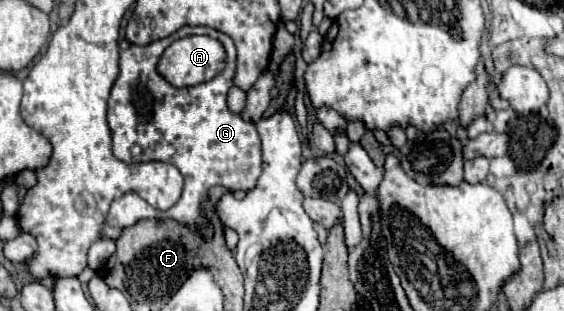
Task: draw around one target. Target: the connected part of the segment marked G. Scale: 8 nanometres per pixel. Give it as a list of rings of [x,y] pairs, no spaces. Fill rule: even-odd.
[[[181,27],[171,37],[163,37],[159,41],[153,41],[151,45],[131,45],[129,49],[119,53],[119,75],[117,75],[111,95],[109,95],[109,115],[107,115],[107,123],[109,123],[109,129],[113,135],[113,153],[123,163],[141,163],[141,161],[171,163],[181,171],[181,175],[185,179],[185,187],[183,187],[179,201],[167,211],[159,211],[159,209],[151,207],[137,193],[125,193],[123,197],[119,197],[117,201],[111,203],[109,215],[103,225],[103,237],[117,239],[125,227],[135,225],[141,219],[167,219],[169,217],[169,219],[175,219],[177,223],[189,227],[191,231],[201,233],[205,239],[211,239],[213,225],[203,211],[203,201],[207,199],[207,191],[213,185],[225,185],[231,191],[237,191],[237,189],[251,191],[257,185],[257,179],[261,173],[261,139],[257,135],[255,123],[241,119],[239,113],[233,113],[227,107],[227,91],[231,89],[233,77],[235,77],[235,59],[237,59],[237,53],[235,53],[235,45],[233,45],[231,37],[217,29],[211,29],[211,27]],[[187,35],[209,35],[209,37],[219,39],[227,51],[227,67],[225,67],[225,71],[221,71],[215,79],[211,79],[207,83],[179,89],[179,87],[173,87],[171,83],[167,83],[163,75],[159,75],[157,63],[159,63],[159,57],[163,55],[163,51],[173,41],[187,37]]]

